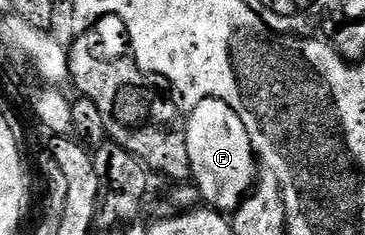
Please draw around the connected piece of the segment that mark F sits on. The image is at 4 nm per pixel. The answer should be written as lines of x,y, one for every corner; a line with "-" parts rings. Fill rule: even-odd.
204,99
188,112
185,132
192,186
199,189
202,200
212,210
218,213
236,211
259,175
259,160
253,154
251,137
247,137
239,113
222,99

